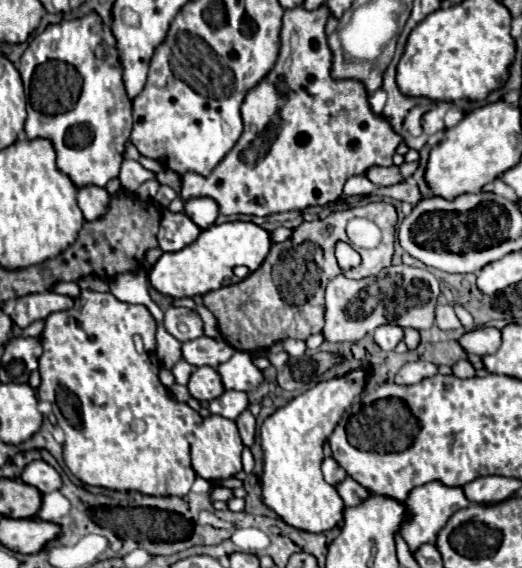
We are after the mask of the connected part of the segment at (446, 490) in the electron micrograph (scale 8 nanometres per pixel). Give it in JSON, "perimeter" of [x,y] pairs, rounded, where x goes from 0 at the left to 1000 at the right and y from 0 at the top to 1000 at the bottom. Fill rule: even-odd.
{"perimeter":[[[839,845],[831,849],[820,849],[812,856],[801,856],[785,866],[785,873],[778,877],[778,887],[782,887],[782,898],[785,905],[793,901],[793,912],[785,912],[782,919],[770,923],[766,930],[766,940],[770,947],[782,954],[785,968],[797,968],[805,958],[816,958],[816,954],[831,954],[835,951],[835,940],[843,937],[843,930],[854,923],[858,908],[866,908],[874,898],[881,894],[893,894],[900,884],[897,877],[889,873],[885,859],[881,856],[854,856]]]}

